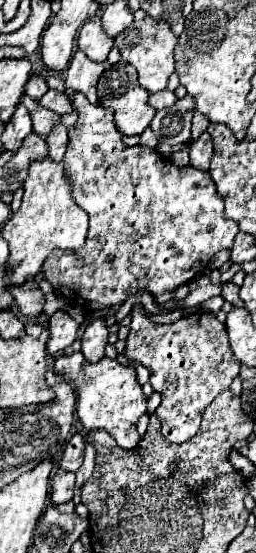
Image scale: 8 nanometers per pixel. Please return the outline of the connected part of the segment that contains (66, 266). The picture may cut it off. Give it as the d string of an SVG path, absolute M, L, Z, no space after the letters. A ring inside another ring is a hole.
M82 93L72 95L72 105L78 111L78 121L68 129L70 141L62 159L64 179L70 185L72 199L90 215L90 229L80 249L54 249L54 253L46 257L42 271L56 293L76 299L78 305L92 311L108 305L120 307L120 303L138 289L148 289L158 297L158 303L168 303L182 283L196 277L196 265L200 273L220 249L232 247L238 225L224 217L222 197L216 195L216 185L208 171L198 171L190 165L176 167L168 157L144 145L126 147L122 133L114 129L114 111L92 105Z

